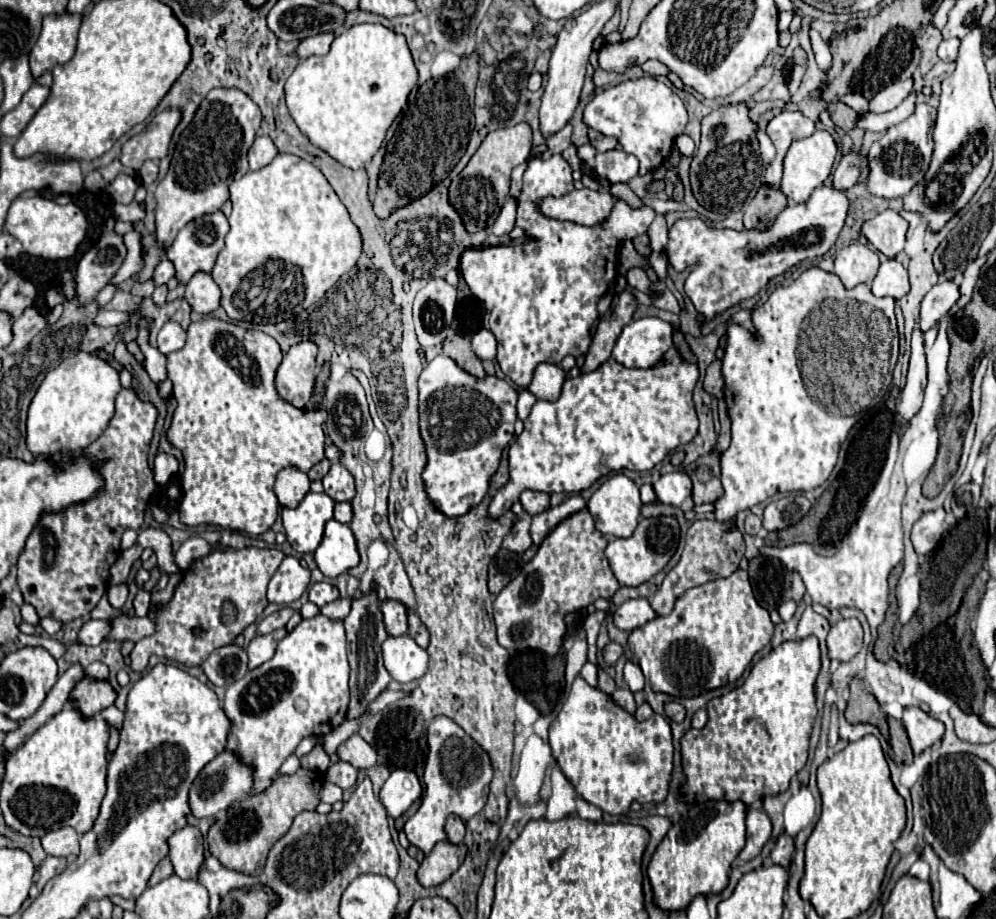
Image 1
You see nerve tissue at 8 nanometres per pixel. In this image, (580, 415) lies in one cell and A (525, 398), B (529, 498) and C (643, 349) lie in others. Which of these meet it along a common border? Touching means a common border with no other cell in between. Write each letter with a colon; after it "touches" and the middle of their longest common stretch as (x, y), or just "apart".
A: touches (530, 410)
B: touches (532, 490)
C: touches (639, 369)

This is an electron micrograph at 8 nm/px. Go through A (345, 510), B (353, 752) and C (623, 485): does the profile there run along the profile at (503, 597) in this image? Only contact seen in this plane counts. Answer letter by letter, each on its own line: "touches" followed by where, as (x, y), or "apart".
A: apart
B: apart
C: touches (595, 525)

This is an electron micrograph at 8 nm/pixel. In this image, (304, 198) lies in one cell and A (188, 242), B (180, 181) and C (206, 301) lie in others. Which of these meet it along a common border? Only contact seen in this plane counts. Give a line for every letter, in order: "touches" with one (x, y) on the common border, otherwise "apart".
A: touches (223, 245)
B: touches (232, 180)
C: touches (217, 286)

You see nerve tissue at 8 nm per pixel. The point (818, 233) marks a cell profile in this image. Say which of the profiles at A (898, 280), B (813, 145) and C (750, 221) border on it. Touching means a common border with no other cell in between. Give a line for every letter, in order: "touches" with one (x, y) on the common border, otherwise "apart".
A: apart
B: touches (808, 196)
C: touches (769, 223)

